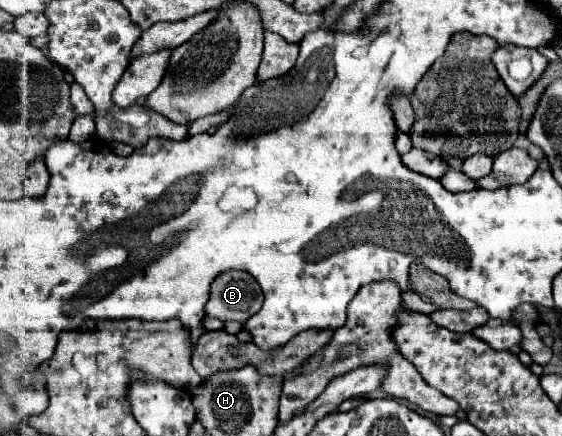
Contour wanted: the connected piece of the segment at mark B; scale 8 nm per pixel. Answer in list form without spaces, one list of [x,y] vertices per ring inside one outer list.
[[[230,270],[212,282],[206,314],[222,322],[246,322],[262,308],[262,302],[264,296],[258,282],[248,272]]]

